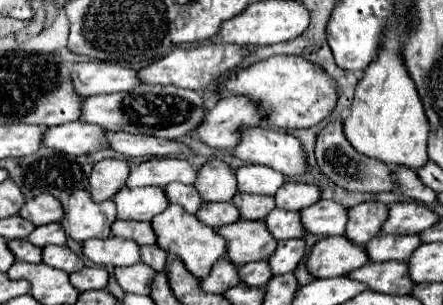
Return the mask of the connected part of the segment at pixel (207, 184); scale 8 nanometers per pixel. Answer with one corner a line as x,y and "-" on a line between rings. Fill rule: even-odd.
213,158
199,170
195,188
205,202
227,202
237,194
235,170
223,160

